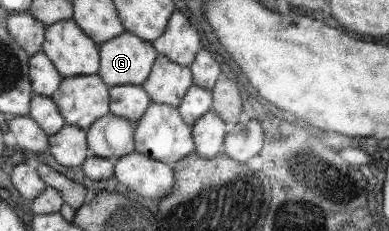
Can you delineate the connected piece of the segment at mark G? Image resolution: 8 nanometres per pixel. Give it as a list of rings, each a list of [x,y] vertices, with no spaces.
[[[122,31],[113,39],[98,44],[97,75],[106,86],[141,85],[149,75],[157,52],[151,43]]]

